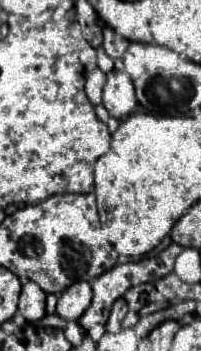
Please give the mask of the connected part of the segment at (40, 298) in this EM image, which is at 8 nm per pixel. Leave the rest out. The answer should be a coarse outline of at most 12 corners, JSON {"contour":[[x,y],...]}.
{"contour":[[26,281],[18,311],[36,323],[46,315],[46,293]]}

